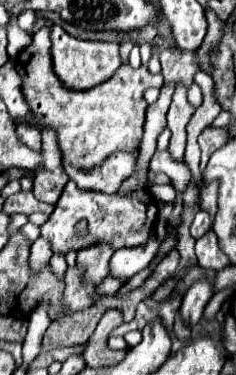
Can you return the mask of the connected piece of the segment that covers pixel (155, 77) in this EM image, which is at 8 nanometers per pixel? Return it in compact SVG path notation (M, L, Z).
M42 26L34 36L32 36L32 44L26 46L18 56L16 56L16 72L22 76L22 94L26 104L30 106L32 118L36 120L38 126L42 128L52 128L58 136L58 146L62 152L62 158L68 160L72 166L76 168L84 168L90 170L92 166L100 166L100 162L104 162L104 158L108 158L108 154L118 152L118 150L138 150L138 144L142 140L142 132L144 132L144 114L146 114L146 100L144 100L144 92L148 88L162 88L162 74L150 74L146 66L140 66L138 70L134 70L128 64L122 64L116 74L102 82L96 88L90 90L66 90L56 74L52 72L50 66L50 28Z

